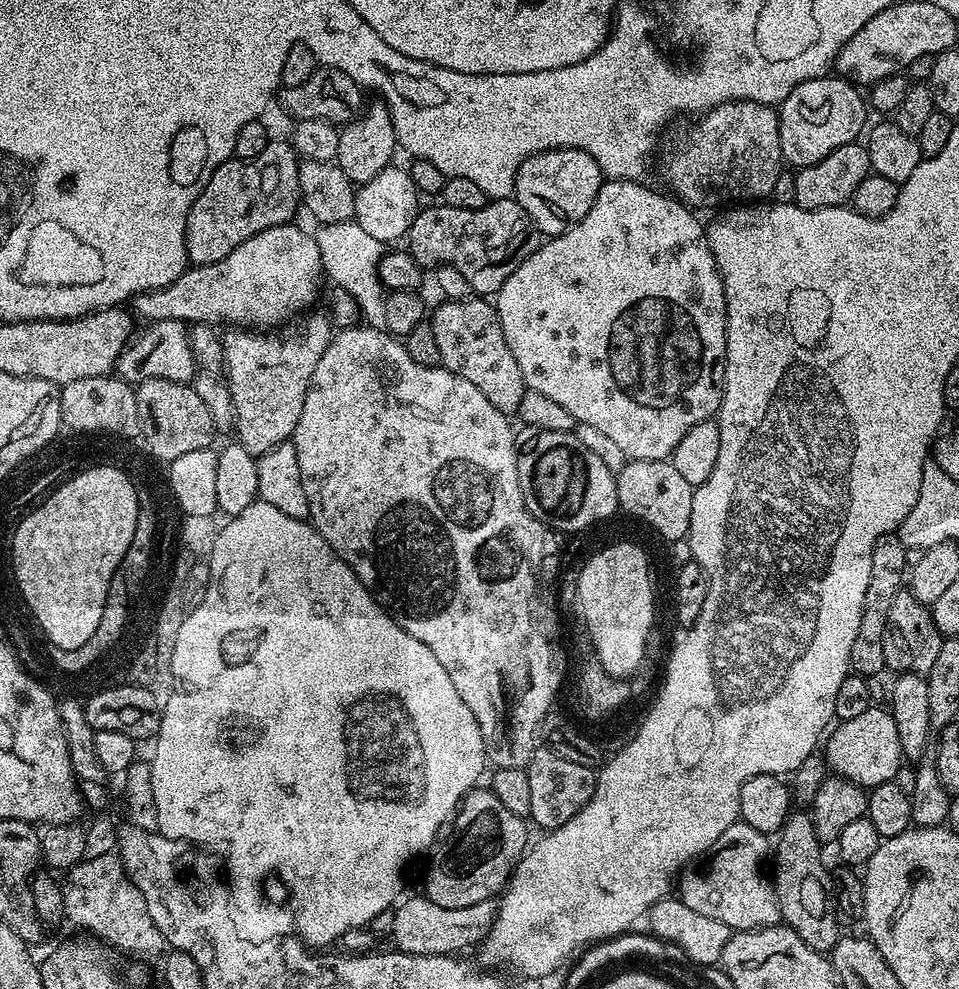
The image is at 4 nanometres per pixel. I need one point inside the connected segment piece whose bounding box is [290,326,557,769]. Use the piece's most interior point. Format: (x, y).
(411, 473)

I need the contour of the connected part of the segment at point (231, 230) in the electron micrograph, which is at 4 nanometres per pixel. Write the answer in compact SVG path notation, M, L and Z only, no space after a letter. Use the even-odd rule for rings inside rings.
M269 139L266 150L253 160L229 158L214 170L210 182L198 194L194 206L190 206L186 218L184 241L188 264L203 266L213 264L230 250L234 250L246 238L267 228L289 223L296 207L301 207L299 166L296 149L287 139Z

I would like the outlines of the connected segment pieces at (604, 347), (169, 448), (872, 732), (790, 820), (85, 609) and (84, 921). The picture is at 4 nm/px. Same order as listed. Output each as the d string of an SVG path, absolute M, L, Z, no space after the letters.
M605 179L586 218L571 224L560 236L545 239L540 249L530 254L530 258L526 258L526 262L522 262L522 266L518 266L518 270L506 278L500 291L495 293L494 303L502 322L502 334L506 334L506 346L510 346L510 354L514 354L528 388L548 395L552 401L570 410L577 424L594 426L601 434L609 436L610 442L618 445L628 460L668 460L674 446L682 442L690 426L698 426L698 422L711 420L719 413L724 397L726 294L716 259L708 245L705 225L700 225L699 218L692 213L695 211L675 195L663 196L646 185L639 180Z
M150 378L139 381L135 389L140 395L142 414L148 416L149 440L159 456L182 458L182 454L190 454L190 450L213 447L212 436L217 435L216 427L210 418L210 410L206 410L206 405L202 403L202 398L198 398L192 384Z
M870 707L862 714L858 714L858 718L839 721L831 732L827 737L828 745L826 740L823 748L825 747L824 756L835 775L859 784L865 790L877 788L880 784L897 779L896 775L900 772L904 755L898 742L898 726L894 726L894 718L887 707Z
M789 811L784 826L778 833L778 839L780 841L777 844L775 841L774 844L774 887L781 921L793 928L798 938L802 938L802 942L806 942L806 946L810 946L815 952L831 953L841 938L842 929L836 921L837 909L830 903L829 885L828 888L824 885L824 864L820 861L822 841L816 837L811 815L807 811Z
M109 462L105 467L98 466L97 469L86 469L77 476L70 478L59 488L56 488L53 493L36 509L25 516L21 523L16 528L16 533L13 535L10 568L15 574L16 571L16 584L20 587L20 592L24 595L24 600L28 603L28 608L32 611L32 616L36 619L38 627L44 631L43 639L45 641L52 640L60 647L70 647L80 644L86 645L90 642L90 634L94 634L94 630L98 630L98 622L102 622L102 614L104 604L108 598L108 587L111 584L111 579L114 578L116 573L121 571L124 563L124 556L130 550L131 540L134 538L136 524L139 523L139 494L137 485L134 483L132 476L129 475L123 467L117 466L115 463Z
M109 854L98 858L85 858L63 877L64 914L69 921L101 938L121 953L133 952L136 956L152 956L166 948L164 935L154 926L150 910L146 910L144 895L128 877L124 861L119 855Z

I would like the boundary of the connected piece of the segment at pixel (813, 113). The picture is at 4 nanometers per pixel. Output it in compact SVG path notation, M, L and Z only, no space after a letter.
M825 74L797 84L796 89L778 105L783 163L793 164L796 170L814 166L814 162L822 162L826 154L834 154L838 146L859 141L870 117L865 97L862 92L860 96L859 91L861 89L853 81L839 74Z

